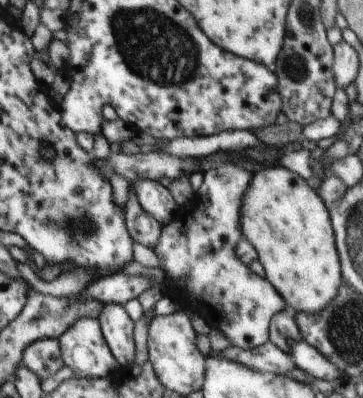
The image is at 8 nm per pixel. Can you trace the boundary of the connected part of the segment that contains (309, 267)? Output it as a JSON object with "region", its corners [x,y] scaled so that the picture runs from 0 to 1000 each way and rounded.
{"region":[[[774,417],[700,432],[661,520],[661,573],[669,595],[705,626],[711,653],[730,673],[733,704],[815,784],[882,784],[931,739],[945,709],[923,583],[906,528],[854,455]]]}

